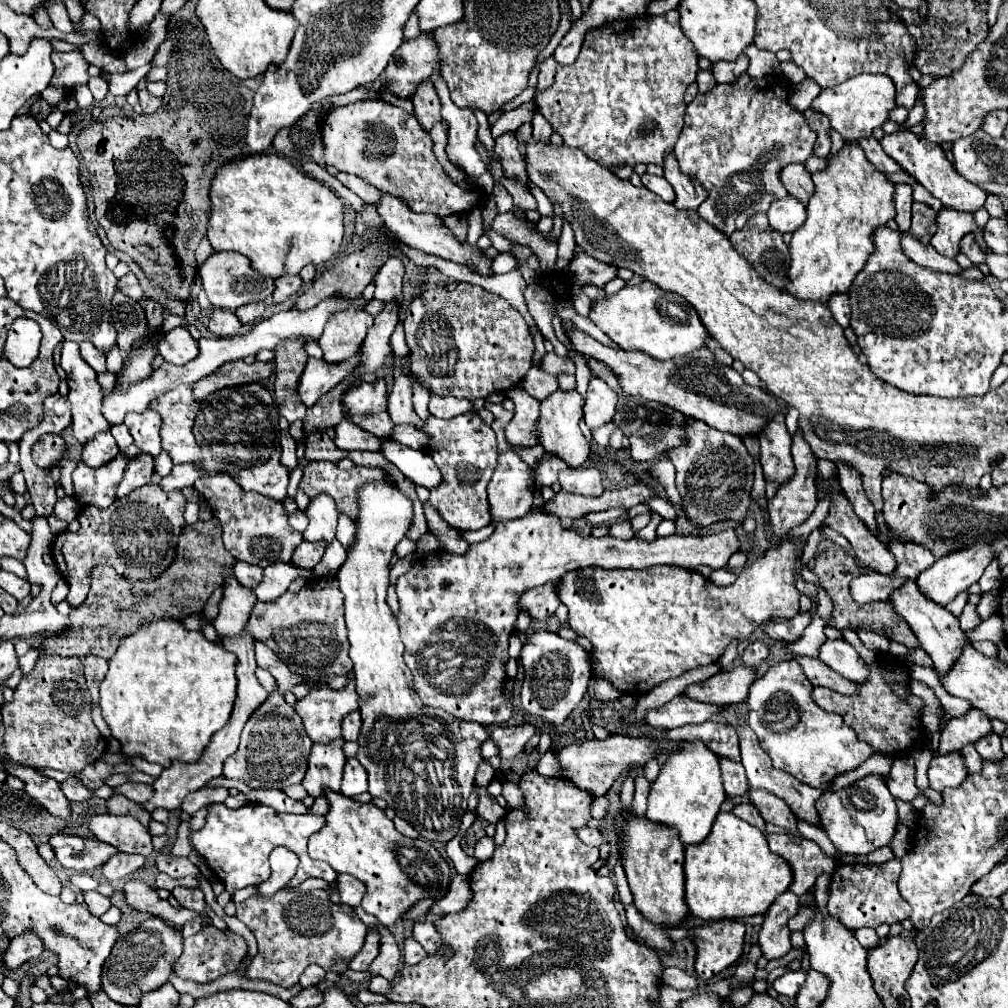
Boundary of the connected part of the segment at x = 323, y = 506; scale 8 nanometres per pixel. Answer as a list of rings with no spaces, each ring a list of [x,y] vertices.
[[[327,495],[313,497],[309,507],[305,509],[309,517],[309,527],[305,529],[303,537],[307,541],[327,541],[331,543],[335,537],[335,527],[337,527],[337,509],[335,501]]]

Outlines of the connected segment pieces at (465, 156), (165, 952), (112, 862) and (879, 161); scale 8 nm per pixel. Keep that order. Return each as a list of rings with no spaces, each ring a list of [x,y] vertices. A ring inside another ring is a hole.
[[[437,71],[431,75],[436,93],[441,99],[441,115],[449,123],[449,145],[447,145],[447,157],[449,161],[463,167],[463,171],[471,177],[479,177],[485,171],[485,163],[481,161],[479,153],[475,151],[477,141],[477,119],[471,109],[459,109],[451,97],[449,89]]]
[[[159,917],[145,919],[137,929],[119,937],[107,957],[101,973],[103,991],[121,1005],[139,1005],[143,993],[153,991],[167,983],[175,961],[183,953],[181,933]]]
[[[119,853],[115,857],[111,857],[105,865],[103,865],[103,877],[107,881],[119,881],[119,879],[125,879],[127,875],[139,871],[145,863],[145,857],[139,857],[139,855],[127,855],[127,853]]]
[[[867,137],[863,141],[857,141],[861,145],[861,149],[865,151],[865,157],[883,173],[899,173],[901,167],[897,161],[893,161],[891,157],[887,157],[887,153],[883,153],[879,141],[875,137]]]

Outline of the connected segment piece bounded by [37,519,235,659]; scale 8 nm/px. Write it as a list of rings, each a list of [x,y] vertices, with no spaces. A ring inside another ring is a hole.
[[[211,519],[183,527],[183,531],[179,533],[175,561],[155,581],[127,581],[123,577],[117,577],[115,569],[111,567],[95,567],[91,573],[91,585],[85,603],[81,607],[73,607],[73,611],[69,613],[71,629],[67,629],[67,633],[41,639],[41,645],[37,647],[39,657],[97,655],[111,659],[119,645],[119,639],[133,633],[139,625],[163,617],[183,619],[191,613],[203,611],[205,601],[223,583],[223,575],[233,563],[235,559],[223,547],[219,521]]]

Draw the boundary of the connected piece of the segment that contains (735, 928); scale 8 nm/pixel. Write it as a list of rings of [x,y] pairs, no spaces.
[[[715,921],[693,929],[693,943],[697,951],[695,971],[699,979],[707,981],[727,969],[743,953],[745,925],[741,921]]]

